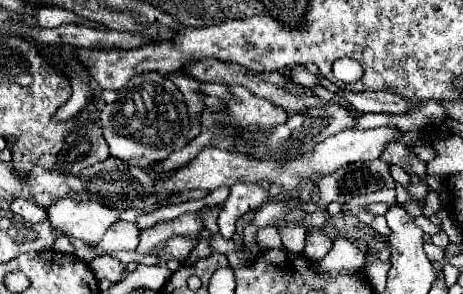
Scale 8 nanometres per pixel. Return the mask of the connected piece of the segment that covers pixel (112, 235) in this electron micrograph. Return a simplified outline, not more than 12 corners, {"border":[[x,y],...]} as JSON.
{"border":[[120,221],[106,231],[100,251],[134,251],[140,227]]}

